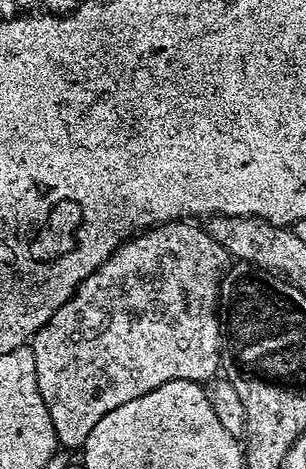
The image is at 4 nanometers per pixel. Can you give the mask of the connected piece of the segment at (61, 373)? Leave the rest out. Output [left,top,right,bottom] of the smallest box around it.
[31,219,231,451]

